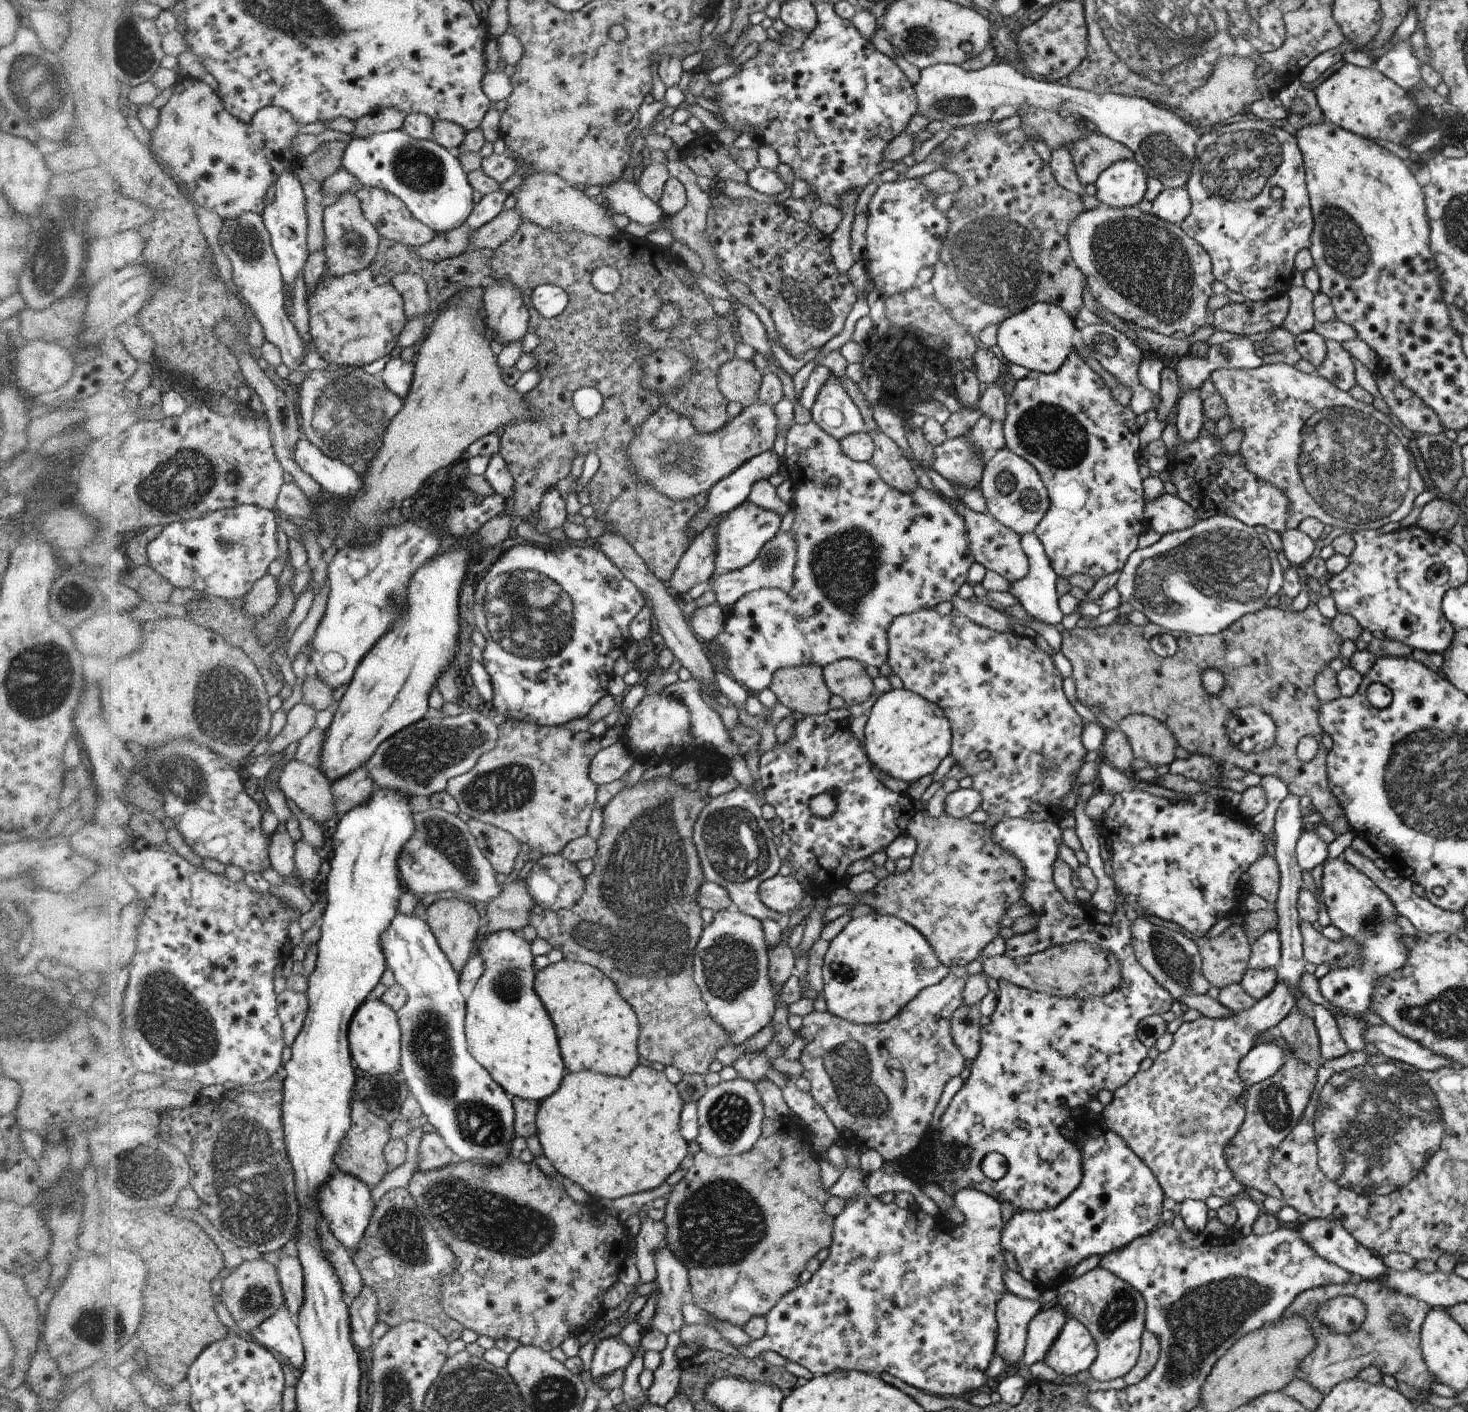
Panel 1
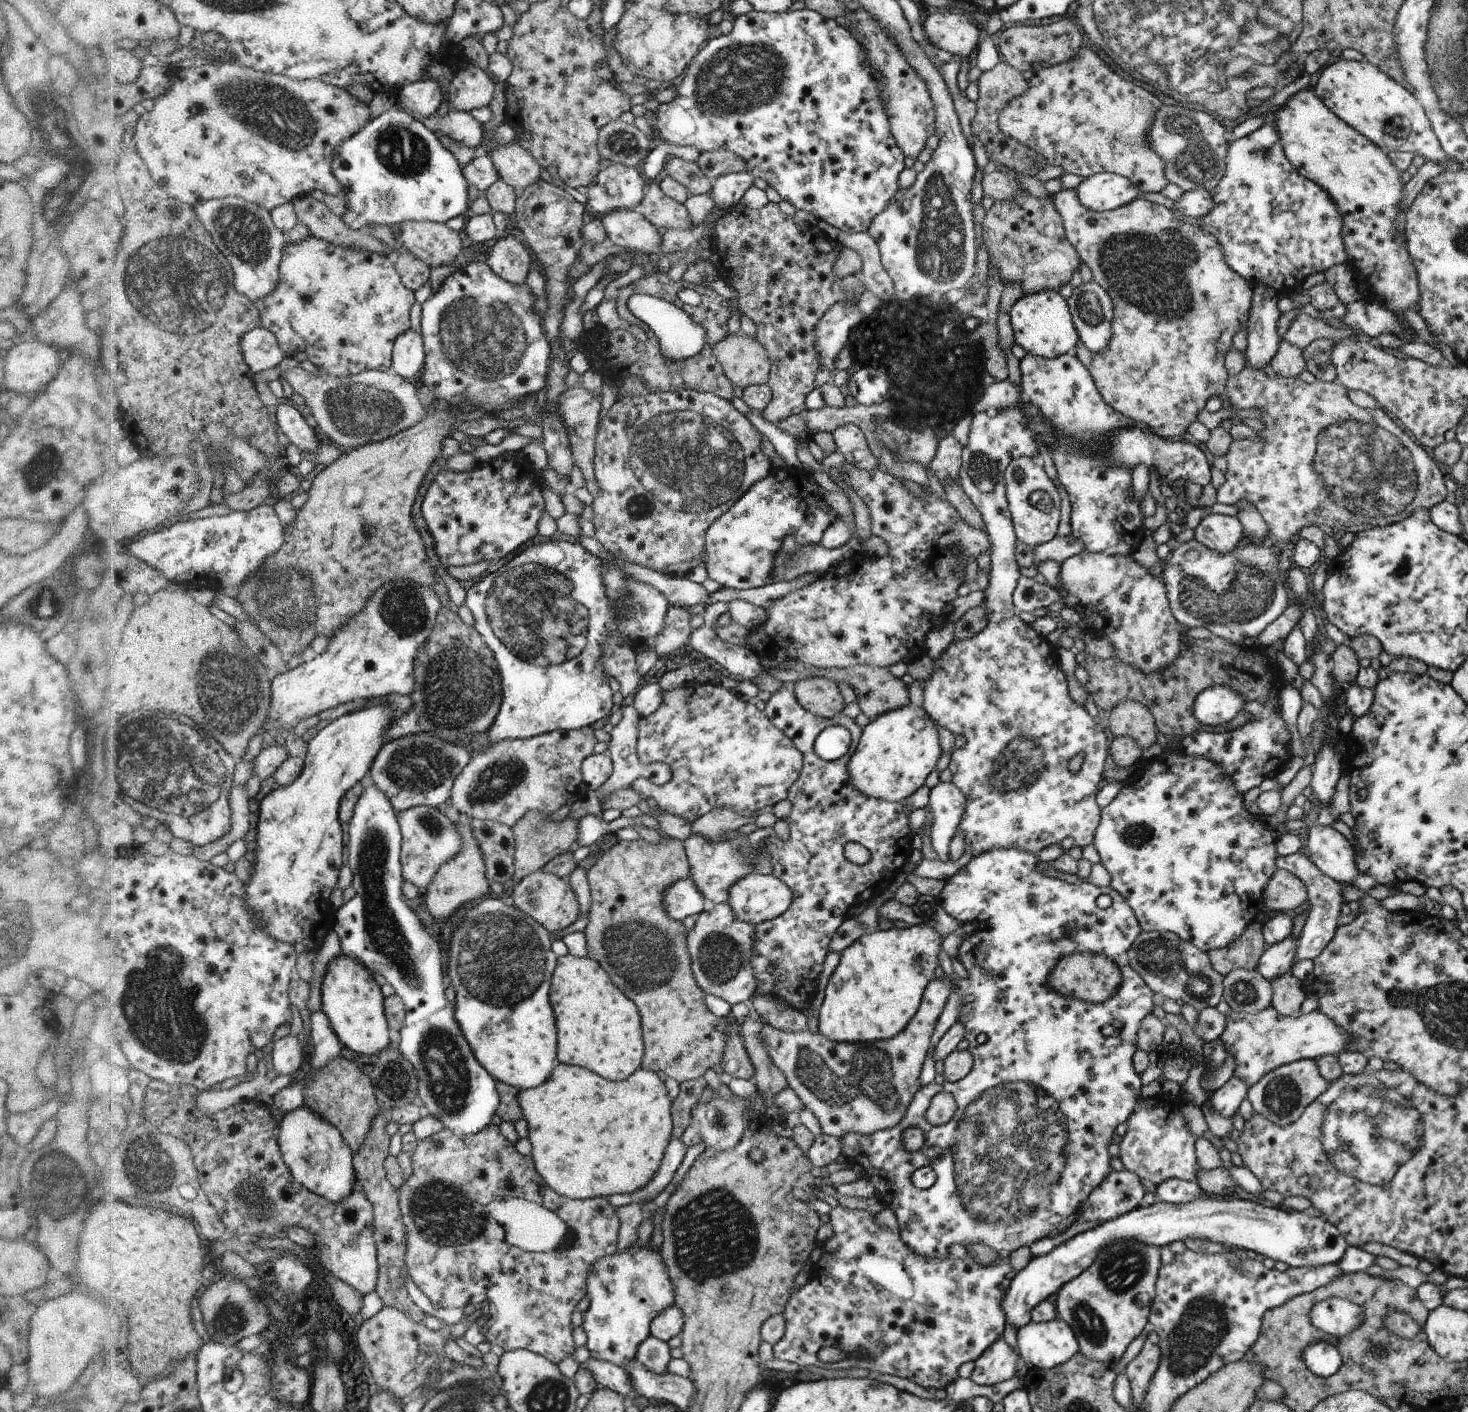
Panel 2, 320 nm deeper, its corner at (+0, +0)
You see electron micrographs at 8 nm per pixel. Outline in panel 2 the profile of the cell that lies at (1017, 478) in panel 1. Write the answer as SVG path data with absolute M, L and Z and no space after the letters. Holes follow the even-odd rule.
M1018 457L1007 464L1003 483L1017 540L1032 549L1052 540L1060 522L1060 496L1044 467L1038 466L1030 457Z

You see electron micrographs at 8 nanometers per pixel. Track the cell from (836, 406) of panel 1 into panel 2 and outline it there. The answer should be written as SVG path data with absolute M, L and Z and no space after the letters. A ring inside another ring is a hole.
M842 301L833 304L828 311L825 312L824 318L816 326L817 332L817 351L821 354L823 368L836 370L834 362L838 355L841 355L842 349L848 345L851 330L856 328L863 321L864 314L854 301Z

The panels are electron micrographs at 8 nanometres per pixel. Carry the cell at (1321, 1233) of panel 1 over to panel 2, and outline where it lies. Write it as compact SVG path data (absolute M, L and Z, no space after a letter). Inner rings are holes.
M1242 1194L1232 1197L1204 1195L1182 1204L1152 1200L1147 1208L1134 1209L1097 1228L1077 1234L1047 1255L1034 1257L1025 1269L1016 1272L1002 1302L1006 1324L1015 1326L1016 1329L1025 1327L1031 1321L1033 1308L1037 1304L1053 1298L1066 1283L1092 1266L1098 1254L1112 1243L1134 1239L1147 1245L1162 1247L1170 1245L1174 1240L1184 1241L1188 1238L1208 1239L1237 1246L1251 1255L1260 1253L1296 1268L1337 1264L1349 1247L1342 1233L1323 1218L1309 1216L1305 1211L1286 1212L1281 1208L1264 1206L1257 1199Z

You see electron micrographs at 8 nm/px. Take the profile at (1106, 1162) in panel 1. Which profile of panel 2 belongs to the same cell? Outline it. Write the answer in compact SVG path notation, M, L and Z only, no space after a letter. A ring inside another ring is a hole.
M1128 1170L1112 1172L1101 1182L1101 1186L1095 1188L1089 1199L1085 1202L1084 1207L1081 1208L1081 1216L1085 1221L1092 1220L1108 1220L1122 1216L1136 1209L1140 1204L1140 1200L1144 1198L1146 1190L1140 1184L1140 1177Z

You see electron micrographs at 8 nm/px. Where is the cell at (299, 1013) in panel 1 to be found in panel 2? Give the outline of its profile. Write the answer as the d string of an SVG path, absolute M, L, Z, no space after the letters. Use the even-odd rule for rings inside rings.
M286 1036L277 1041L271 1053L276 1074L278 1076L296 1074L302 1068L304 1059L307 1058L307 1054L304 1053L309 1053L308 1048L302 1046L298 1037Z

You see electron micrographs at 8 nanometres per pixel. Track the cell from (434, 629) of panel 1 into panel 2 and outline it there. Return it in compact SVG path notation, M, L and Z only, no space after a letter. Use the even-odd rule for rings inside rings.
M377 706L357 710L352 714L335 720L327 727L324 727L317 734L317 736L310 741L308 754L306 757L307 763L305 769L303 770L302 776L300 776L294 784L272 791L263 799L261 803L260 819L257 826L256 836L258 847L254 852L255 863L252 864L254 872L249 880L249 883L247 884L248 906L253 910L253 914L259 917L259 920L262 922L261 926L268 933L276 937L279 941L294 945L297 948L299 958L303 954L320 954L325 936L328 932L332 932L332 930L310 930L310 928L322 928L324 924L322 924L322 920L318 920L318 918L320 918L320 914L322 914L322 912L332 912L335 910L330 903L330 898L332 898L332 894L334 894L334 890L336 890L336 886L338 886L338 882L340 882L340 872L342 872L342 868L344 868L344 864L346 864L346 862L344 862L344 846L346 846L346 842L344 842L344 826L342 826L341 820L342 801L345 799L345 796L349 794L349 790L354 788L354 784L363 782L367 779L368 772L372 768L373 760L379 754L382 746L384 746L383 741L385 732L389 730L390 726L392 726L393 720L396 719L394 716L395 713L396 712L392 711L390 707Z

